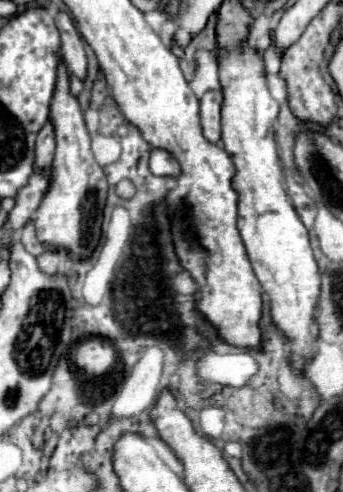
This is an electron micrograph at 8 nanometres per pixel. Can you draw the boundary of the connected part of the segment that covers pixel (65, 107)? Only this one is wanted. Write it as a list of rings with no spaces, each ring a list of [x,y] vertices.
[[[59,62],[55,96],[51,100],[49,112],[51,124],[55,124],[55,140],[57,150],[51,164],[51,188],[47,188],[47,196],[43,196],[39,212],[35,212],[35,228],[37,238],[53,250],[69,250],[75,258],[83,258],[91,254],[101,236],[103,222],[103,206],[107,198],[107,180],[103,168],[95,162],[91,152],[91,138],[85,128],[83,110],[77,96],[71,94],[69,88],[69,72],[65,62]]]

